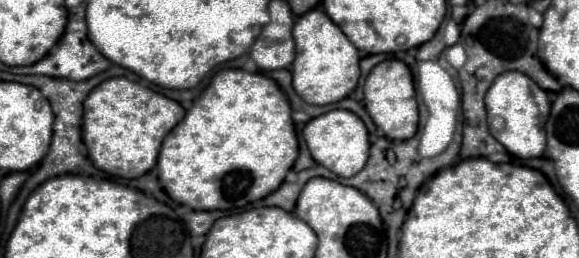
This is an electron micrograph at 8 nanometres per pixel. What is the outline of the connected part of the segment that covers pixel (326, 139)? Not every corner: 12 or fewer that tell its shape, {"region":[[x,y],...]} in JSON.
{"region":[[349,110],[309,120],[313,160],[341,178],[367,164],[369,134]]}

